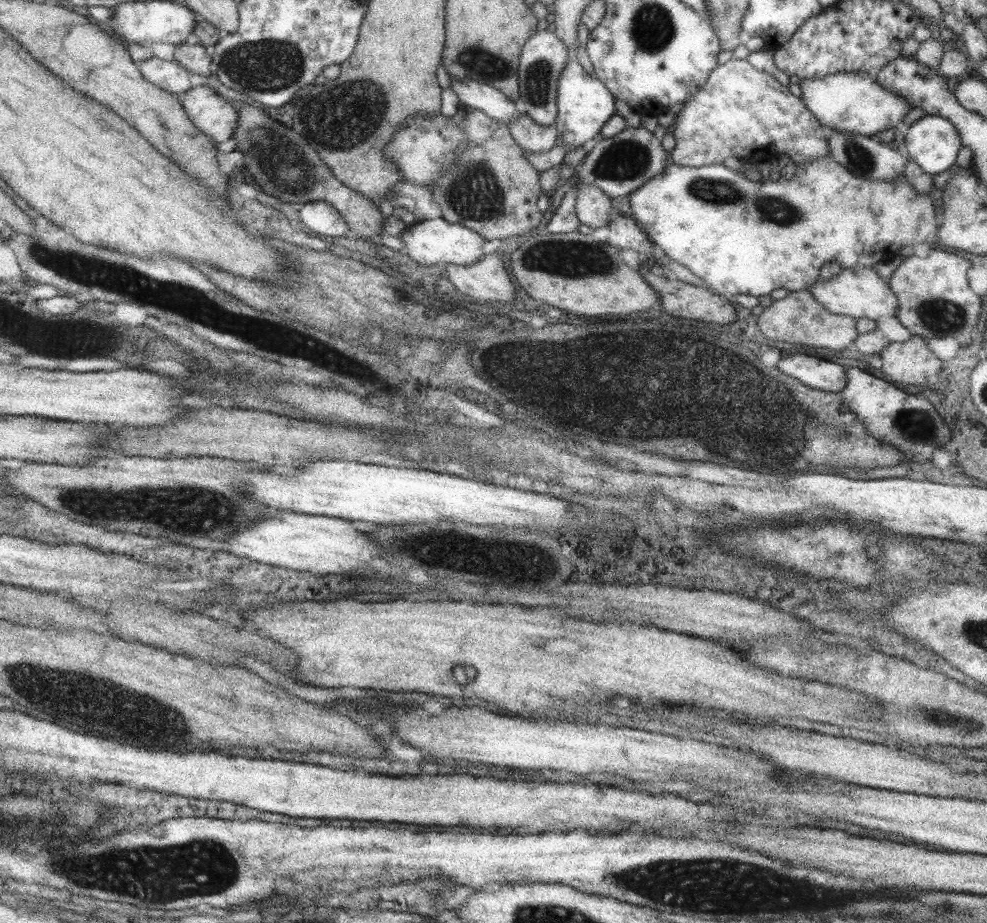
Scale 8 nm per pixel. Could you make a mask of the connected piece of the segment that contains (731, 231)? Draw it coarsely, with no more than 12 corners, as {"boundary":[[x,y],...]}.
{"boundary":[[829,154],[791,179],[668,162],[625,198],[713,293],[903,256],[939,211]]}

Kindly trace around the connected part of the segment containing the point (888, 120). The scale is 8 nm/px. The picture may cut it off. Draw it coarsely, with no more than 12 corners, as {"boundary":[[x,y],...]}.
{"boundary":[[872,72],[800,79],[829,130],[878,137],[910,110]]}

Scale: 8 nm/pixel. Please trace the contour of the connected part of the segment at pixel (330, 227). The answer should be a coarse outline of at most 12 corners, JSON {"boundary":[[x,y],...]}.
{"boundary":[[322,201],[305,202],[299,221],[320,238],[344,237],[349,228]]}

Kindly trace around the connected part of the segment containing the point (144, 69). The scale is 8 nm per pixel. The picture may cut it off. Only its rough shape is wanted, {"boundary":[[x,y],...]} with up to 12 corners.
{"boundary":[[153,56],[138,69],[147,82],[181,96],[190,73],[174,60]]}

